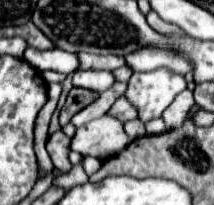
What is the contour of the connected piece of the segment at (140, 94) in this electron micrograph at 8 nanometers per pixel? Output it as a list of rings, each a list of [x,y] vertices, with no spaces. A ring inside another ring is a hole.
[[[156,68],[150,72],[134,72],[128,80],[124,98],[138,110],[142,122],[160,118],[172,100],[186,88],[186,80],[168,68]]]

